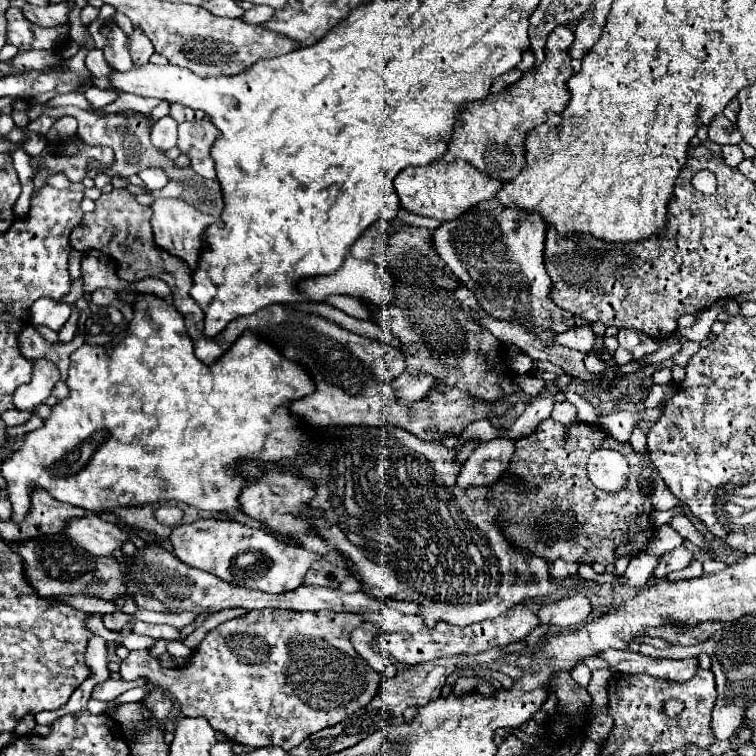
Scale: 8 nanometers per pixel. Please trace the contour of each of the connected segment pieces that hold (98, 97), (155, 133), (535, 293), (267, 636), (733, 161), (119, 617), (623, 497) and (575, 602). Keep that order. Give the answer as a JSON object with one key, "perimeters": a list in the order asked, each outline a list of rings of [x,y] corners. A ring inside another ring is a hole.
{"perimeters":[[[[91,87],[91,89],[85,93],[85,97],[87,97],[87,101],[91,103],[93,109],[99,109],[99,107],[103,107],[103,105],[107,105],[107,103],[111,103],[111,101],[117,99],[117,95],[115,95],[113,91],[99,91],[99,89],[95,89],[95,87]]],[[[163,117],[159,119],[153,126],[151,133],[151,143],[165,151],[165,149],[173,149],[177,141],[177,121],[173,121],[171,117]]],[[[497,199],[483,201],[463,213],[461,217],[443,223],[433,231],[433,245],[439,257],[445,261],[447,269],[459,277],[459,281],[475,291],[477,303],[489,317],[497,317],[499,321],[521,321],[527,329],[549,329],[555,333],[563,333],[575,327],[575,317],[569,311],[553,305],[551,293],[551,277],[545,269],[545,223],[535,213],[523,213],[521,209],[505,209]]],[[[259,609],[211,629],[183,667],[165,669],[159,659],[151,657],[149,651],[143,649],[131,651],[129,657],[121,661],[119,673],[125,681],[147,677],[153,681],[153,687],[161,683],[165,691],[171,691],[177,697],[183,715],[193,719],[205,717],[215,731],[223,731],[231,741],[253,747],[277,745],[291,751],[305,737],[337,725],[337,721],[343,721],[349,713],[365,707],[377,695],[377,685],[381,685],[383,677],[355,651],[351,643],[351,633],[359,625],[363,625],[363,619],[355,613],[293,613],[289,609]]],[[[725,145],[723,147],[723,159],[727,165],[737,167],[743,161],[743,151],[737,145]]],[[[115,611],[113,615],[103,615],[103,625],[111,631],[119,633],[125,627],[125,623],[127,623],[127,615],[121,611]]],[[[545,419],[543,423],[539,423],[539,427],[531,435],[521,437],[521,439],[515,441],[513,459],[509,461],[509,465],[507,465],[505,473],[499,477],[499,481],[495,481],[489,487],[487,501],[489,501],[489,505],[499,509],[497,525],[501,529],[501,533],[505,535],[505,539],[515,549],[519,549],[523,553],[529,553],[529,555],[543,557],[549,563],[553,563],[555,559],[563,559],[567,563],[603,563],[603,565],[611,565],[621,557],[623,545],[625,545],[623,541],[635,541],[635,537],[639,535],[639,527],[641,529],[651,527],[651,513],[655,511],[655,507],[651,503],[651,495],[655,491],[655,483],[649,479],[649,473],[653,473],[653,471],[655,471],[655,467],[651,463],[649,451],[639,453],[629,443],[615,441],[599,425],[589,425],[589,423],[561,425],[555,419]],[[599,447],[615,449],[629,459],[631,475],[629,475],[627,487],[619,493],[601,491],[587,477],[585,459],[591,455],[591,451],[595,451]],[[643,473],[647,475],[647,481],[649,481],[649,493],[643,493],[645,487],[639,479],[639,477],[643,477]],[[513,481],[519,481],[525,487],[523,493],[517,485],[513,485]]],[[[575,595],[575,597],[567,597],[561,599],[557,603],[547,603],[541,605],[537,617],[541,623],[545,625],[553,625],[553,627],[575,627],[581,621],[585,621],[591,613],[591,601],[583,595]]]]}

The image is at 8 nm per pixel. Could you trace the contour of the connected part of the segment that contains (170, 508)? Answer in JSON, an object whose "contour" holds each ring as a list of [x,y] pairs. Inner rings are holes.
{"contour":[[[163,505],[163,507],[159,507],[159,509],[155,511],[157,521],[163,523],[163,525],[167,525],[167,527],[177,527],[177,525],[181,523],[183,515],[185,515],[185,513],[183,513],[177,505]]]}

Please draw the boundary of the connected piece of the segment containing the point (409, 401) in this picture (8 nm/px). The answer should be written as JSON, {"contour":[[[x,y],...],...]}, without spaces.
{"contour":[[[403,373],[394,379],[391,385],[397,392],[397,401],[401,401],[401,405],[413,405],[413,401],[421,401],[421,397],[427,395],[433,383],[435,379],[429,375],[411,377]]]}

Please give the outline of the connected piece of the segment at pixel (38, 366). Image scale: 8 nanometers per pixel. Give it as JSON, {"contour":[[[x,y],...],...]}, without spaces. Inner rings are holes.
{"contour":[[[37,359],[33,363],[33,379],[27,385],[21,385],[15,395],[13,403],[19,411],[29,411],[35,413],[35,409],[45,403],[45,399],[51,395],[53,385],[61,379],[59,369],[53,361],[49,359]]]}

